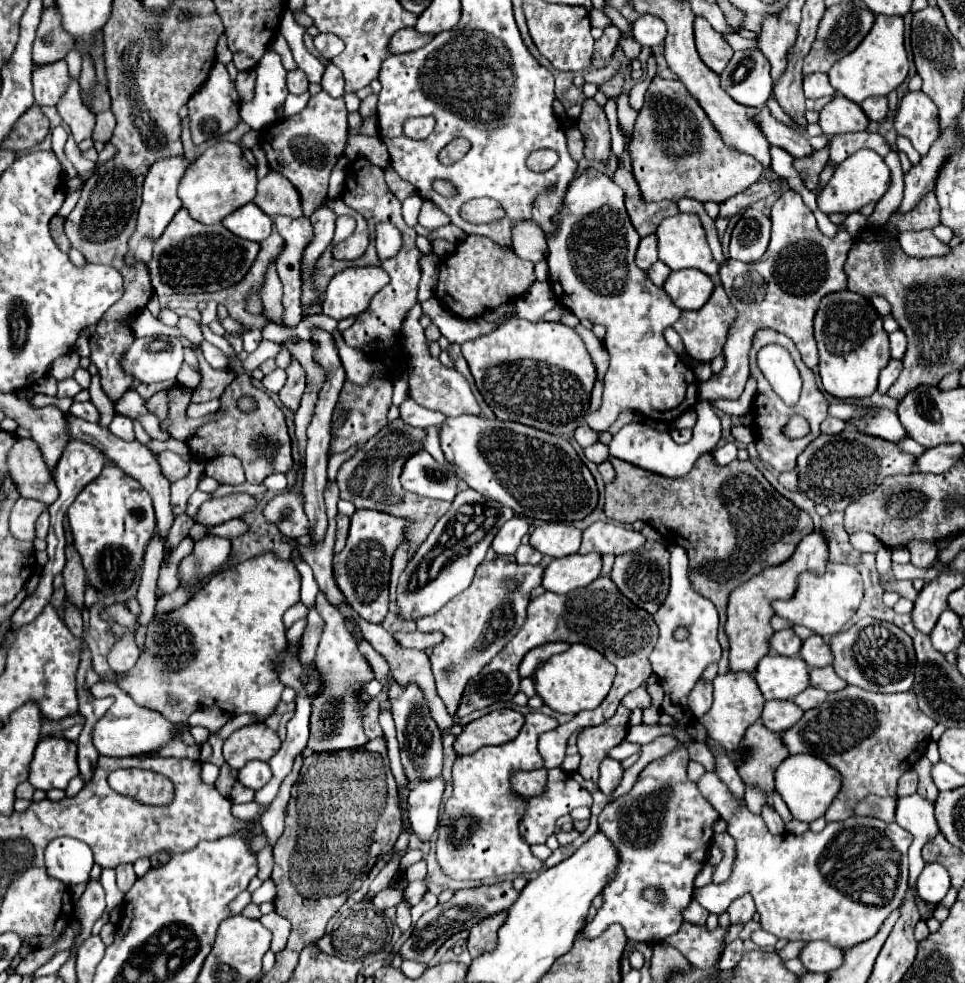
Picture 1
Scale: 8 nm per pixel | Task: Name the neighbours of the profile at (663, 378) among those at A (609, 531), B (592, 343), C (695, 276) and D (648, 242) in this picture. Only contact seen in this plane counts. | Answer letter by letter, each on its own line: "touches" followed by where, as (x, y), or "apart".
A: apart
B: touches (609, 358)
C: touches (671, 298)
D: touches (635, 258)

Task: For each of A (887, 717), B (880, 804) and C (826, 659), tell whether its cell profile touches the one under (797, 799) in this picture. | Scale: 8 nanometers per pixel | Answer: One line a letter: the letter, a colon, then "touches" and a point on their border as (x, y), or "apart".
A: touches (830, 766)
B: apart
C: apart

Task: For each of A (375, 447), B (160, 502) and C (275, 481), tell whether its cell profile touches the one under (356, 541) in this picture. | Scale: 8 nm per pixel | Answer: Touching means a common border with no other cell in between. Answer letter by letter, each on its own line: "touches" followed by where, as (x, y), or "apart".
A: touches (388, 514)
B: apart
C: apart

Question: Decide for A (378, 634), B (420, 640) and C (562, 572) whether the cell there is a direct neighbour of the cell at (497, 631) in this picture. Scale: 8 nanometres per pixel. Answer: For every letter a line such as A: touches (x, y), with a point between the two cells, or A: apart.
A: touches (436, 689)
B: touches (434, 630)
C: touches (542, 577)

